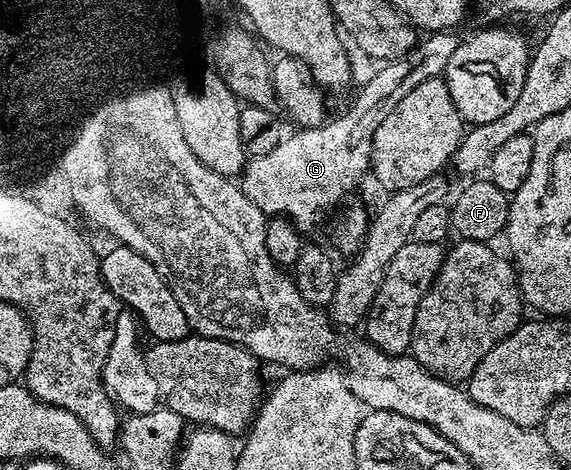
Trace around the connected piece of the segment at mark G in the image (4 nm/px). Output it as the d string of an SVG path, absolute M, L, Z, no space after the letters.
M452 29L431 32L405 55L381 62L377 66L380 68L361 85L352 104L337 119L329 118L316 127L293 130L293 135L285 134L274 149L251 156L238 179L246 197L250 197L265 216L283 216L304 233L315 223L322 222L324 214L331 207L339 208L340 199L346 198L359 185L360 178L369 174L374 133L390 104L410 93L421 79L443 76L446 61L450 61L454 49L462 42L461 36L456 34Z

